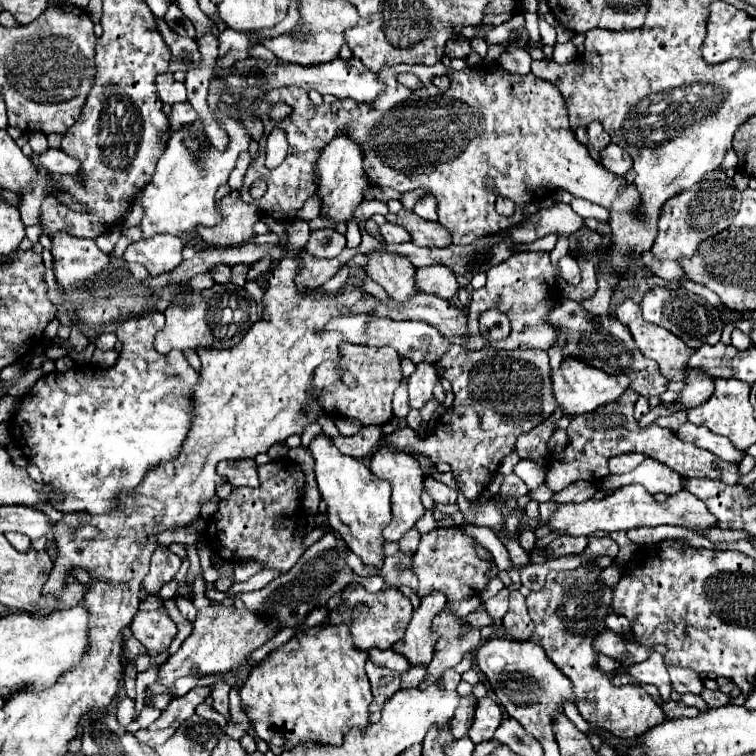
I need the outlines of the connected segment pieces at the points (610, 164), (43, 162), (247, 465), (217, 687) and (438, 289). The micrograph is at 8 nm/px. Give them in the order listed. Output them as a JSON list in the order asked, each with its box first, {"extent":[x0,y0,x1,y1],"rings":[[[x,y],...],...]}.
[{"extent":[600,144,632,176],"rings":[[[608,144],[602,152],[600,152],[600,162],[602,166],[606,166],[610,172],[618,174],[618,176],[624,176],[630,166],[632,166],[632,156],[626,154],[626,150],[622,150],[620,146],[616,144]]]},{"extent":[38,150,78,174],"rings":[[[46,150],[38,156],[38,164],[48,172],[60,172],[60,174],[78,174],[78,162],[64,154],[62,150]]]},{"extent":[218,462,258,488],"rings":[[[232,462],[232,464],[218,464],[218,474],[224,476],[232,486],[250,486],[258,488],[258,472],[256,462]]]},{"extent":[212,682,230,714],"rings":[[[216,682],[212,688],[212,708],[218,710],[220,714],[228,714],[228,692],[230,684],[228,682]]]},{"extent":[416,266,458,300],"rings":[[[426,266],[426,268],[416,268],[418,270],[418,282],[422,286],[422,292],[436,294],[440,298],[450,300],[458,292],[458,282],[454,270],[448,266]]]}]

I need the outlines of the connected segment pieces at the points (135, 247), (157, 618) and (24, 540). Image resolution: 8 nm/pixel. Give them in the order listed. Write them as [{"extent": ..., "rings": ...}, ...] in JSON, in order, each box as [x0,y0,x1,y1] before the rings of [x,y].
[{"extent":[124,234,184,276],"rings":[[[158,234],[150,240],[138,240],[124,252],[128,262],[140,262],[150,276],[160,276],[174,270],[182,262],[184,242],[172,234]]]},{"extent":[130,610,178,656],"rings":[[[138,610],[130,624],[130,630],[152,656],[168,650],[178,632],[172,618],[162,610]]]},{"extent":[5,532,31,552],"rings":[[[7,532],[5,533],[8,541],[16,548],[16,550],[21,552],[26,552],[31,547],[31,540],[28,536],[20,534],[17,532]]]}]

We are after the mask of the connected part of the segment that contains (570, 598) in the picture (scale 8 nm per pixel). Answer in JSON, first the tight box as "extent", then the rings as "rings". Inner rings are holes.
{"extent":[528,560,664,738],"rings":[[[592,560],[576,570],[562,570],[560,574],[550,574],[542,590],[532,592],[528,600],[528,612],[536,624],[534,634],[528,638],[540,644],[546,656],[574,682],[574,694],[578,694],[578,712],[586,722],[596,724],[622,738],[638,736],[658,722],[664,720],[662,708],[650,698],[646,690],[638,686],[612,684],[612,676],[598,668],[600,652],[592,646],[598,632],[606,628],[604,616],[612,612],[614,590],[602,584],[602,568],[592,566]]]}

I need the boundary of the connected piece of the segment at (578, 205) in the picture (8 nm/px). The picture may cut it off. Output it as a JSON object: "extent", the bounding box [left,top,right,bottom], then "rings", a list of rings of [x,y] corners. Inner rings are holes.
{"extent":[572,198,610,222],"rings":[[[574,198],[572,200],[572,210],[578,214],[578,216],[582,216],[582,218],[594,218],[594,220],[600,220],[600,222],[610,222],[610,212],[608,210],[602,210],[600,206],[594,206],[594,204],[590,204],[590,202],[586,202],[586,200],[580,200],[580,198]]]}

